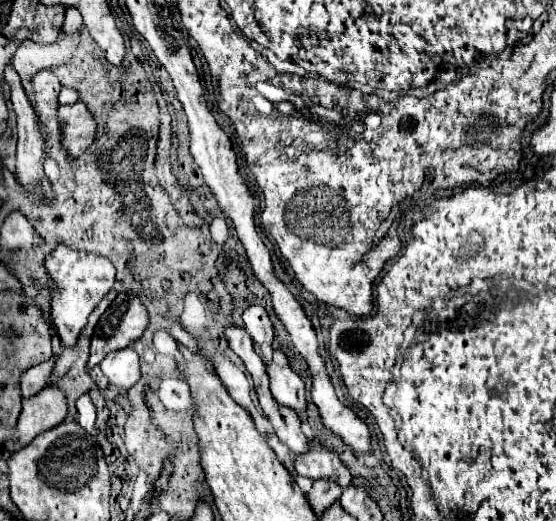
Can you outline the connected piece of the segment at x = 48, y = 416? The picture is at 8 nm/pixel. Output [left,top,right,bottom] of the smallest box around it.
[18,386,68,444]

